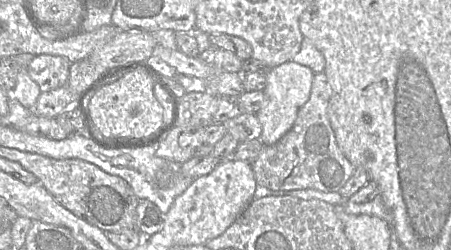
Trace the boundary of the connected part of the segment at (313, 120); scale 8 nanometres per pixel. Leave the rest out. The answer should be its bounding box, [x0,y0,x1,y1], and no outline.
[251,73,355,192]

